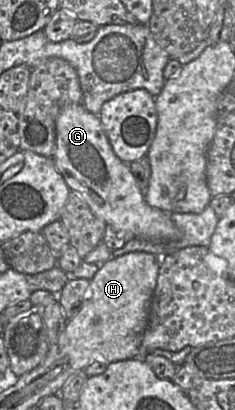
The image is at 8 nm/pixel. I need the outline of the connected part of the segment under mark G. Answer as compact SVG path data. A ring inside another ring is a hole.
M82 104L69 105L57 116L56 149L52 158L70 190L77 193L106 225L125 234L126 242L134 237L154 241L180 238L171 214L146 202L129 164L114 153L99 117Z

